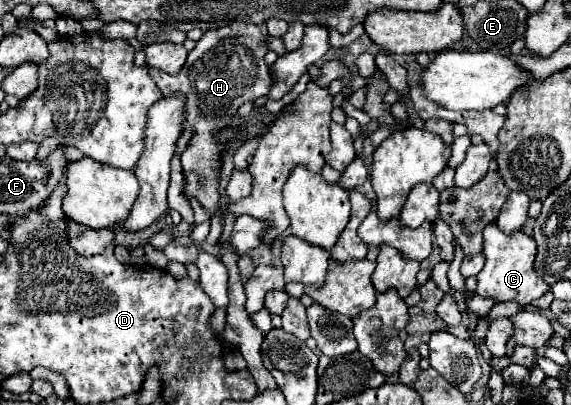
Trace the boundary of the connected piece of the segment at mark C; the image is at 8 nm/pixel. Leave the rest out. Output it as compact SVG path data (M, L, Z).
M489 223L483 231L483 253L485 253L485 267L477 275L477 295L491 297L495 303L515 301L521 307L529 305L533 299L539 299L551 287L537 275L534 261L537 245L531 237L517 231L515 235L505 235L499 231L495 223Z

